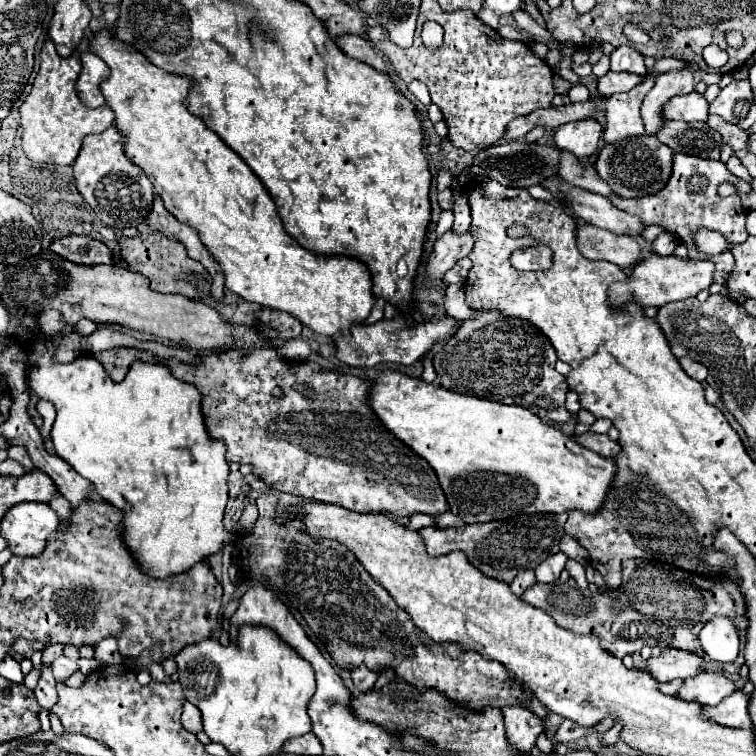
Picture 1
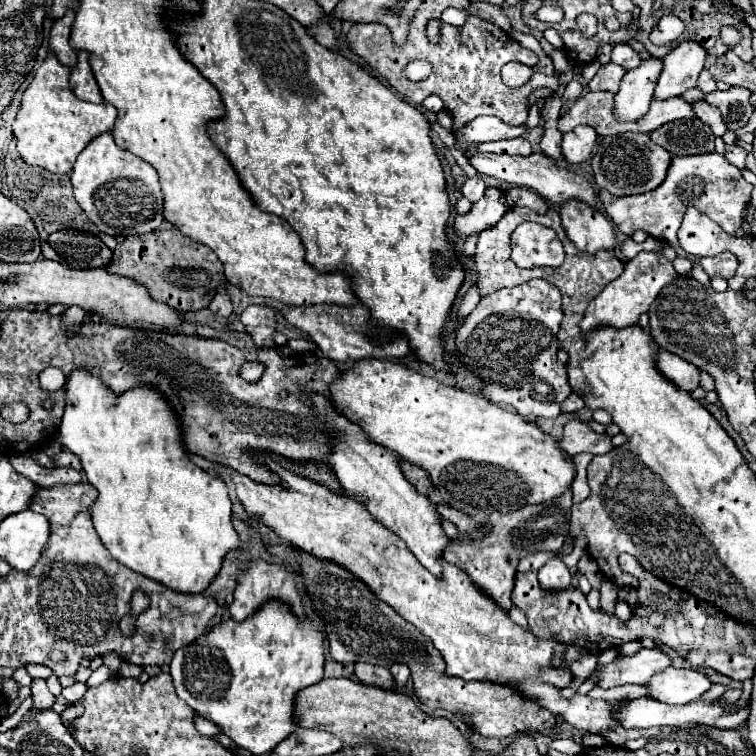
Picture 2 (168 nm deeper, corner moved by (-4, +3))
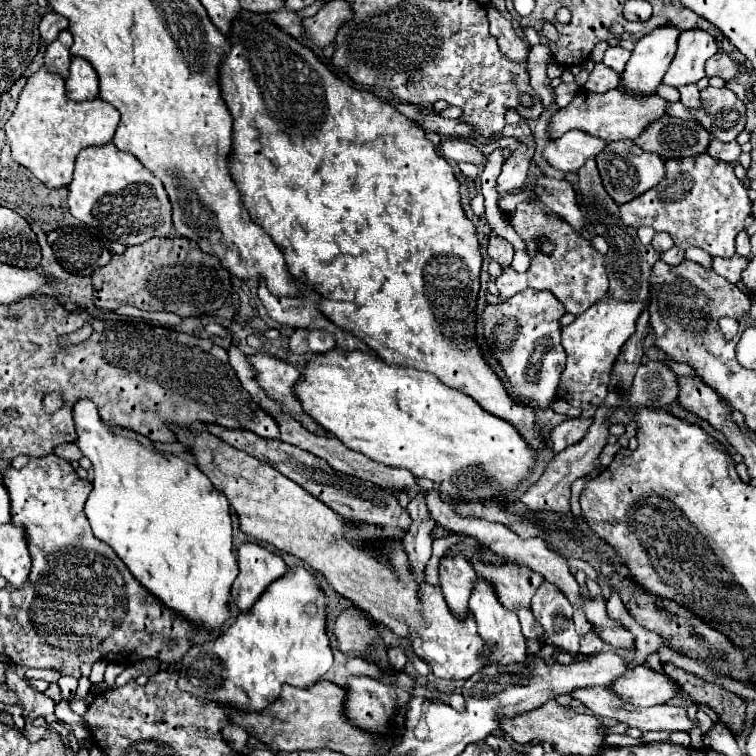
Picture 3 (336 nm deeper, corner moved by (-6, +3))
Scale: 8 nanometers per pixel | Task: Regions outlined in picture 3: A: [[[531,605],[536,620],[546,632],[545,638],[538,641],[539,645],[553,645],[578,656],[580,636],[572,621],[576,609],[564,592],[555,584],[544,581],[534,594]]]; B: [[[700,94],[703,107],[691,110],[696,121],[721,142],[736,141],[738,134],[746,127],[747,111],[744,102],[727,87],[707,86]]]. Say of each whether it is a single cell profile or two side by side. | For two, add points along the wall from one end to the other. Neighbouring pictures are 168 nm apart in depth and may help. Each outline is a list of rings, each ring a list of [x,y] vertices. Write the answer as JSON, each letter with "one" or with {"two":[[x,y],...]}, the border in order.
{"A":"one","B":"one"}

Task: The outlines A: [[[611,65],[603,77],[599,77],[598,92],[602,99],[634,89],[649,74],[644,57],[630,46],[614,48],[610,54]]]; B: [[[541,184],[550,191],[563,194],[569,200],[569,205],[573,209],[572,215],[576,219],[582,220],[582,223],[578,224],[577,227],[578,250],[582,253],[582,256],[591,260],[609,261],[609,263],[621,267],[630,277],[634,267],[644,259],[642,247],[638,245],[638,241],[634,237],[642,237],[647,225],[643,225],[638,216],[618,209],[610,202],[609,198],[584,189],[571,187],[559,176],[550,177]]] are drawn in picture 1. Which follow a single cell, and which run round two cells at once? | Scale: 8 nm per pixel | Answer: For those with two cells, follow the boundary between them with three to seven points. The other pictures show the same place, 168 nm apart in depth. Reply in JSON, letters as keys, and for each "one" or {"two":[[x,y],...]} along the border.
{"A":{"two":[[609,70],[638,73],[643,77]]},"B":{"two":[[582,223],[594,224],[615,234],[625,234],[633,238]]}}

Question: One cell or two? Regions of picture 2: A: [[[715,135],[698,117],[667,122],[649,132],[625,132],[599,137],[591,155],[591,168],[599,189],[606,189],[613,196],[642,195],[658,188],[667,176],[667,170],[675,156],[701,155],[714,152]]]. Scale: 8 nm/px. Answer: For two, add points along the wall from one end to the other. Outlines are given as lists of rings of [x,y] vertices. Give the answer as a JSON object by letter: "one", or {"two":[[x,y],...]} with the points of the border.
{"A":{"two":[[649,134],[649,137],[657,145],[661,145],[671,157]]}}

